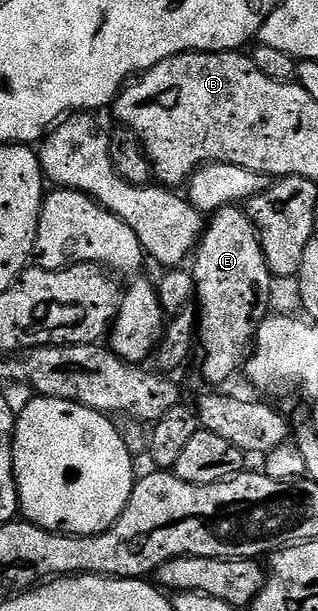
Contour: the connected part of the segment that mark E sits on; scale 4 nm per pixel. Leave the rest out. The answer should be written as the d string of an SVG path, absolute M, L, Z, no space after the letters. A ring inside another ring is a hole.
M241 205L226 206L205 223L193 262L202 374L214 385L211 387L218 388L245 362L247 365L257 330L268 315L275 277L270 273L258 229Z

